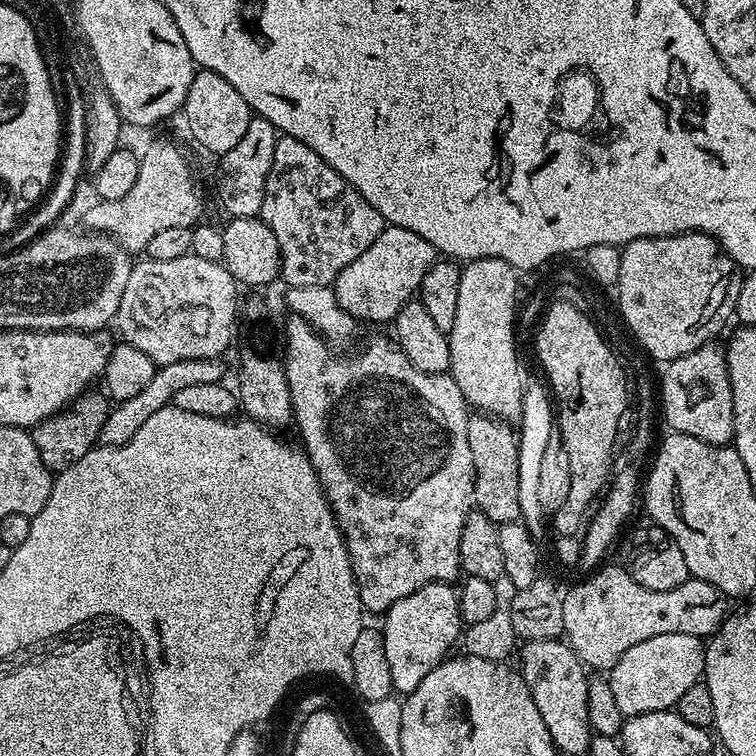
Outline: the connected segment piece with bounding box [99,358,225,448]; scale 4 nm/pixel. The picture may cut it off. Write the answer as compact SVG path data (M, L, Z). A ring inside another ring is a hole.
M186 358L182 362L159 365L154 378L150 378L150 383L139 394L134 394L134 398L126 398L113 403L109 407L108 417L100 431L99 443L105 448L121 448L124 444L129 444L134 438L134 434L138 434L138 430L142 430L142 426L146 423L146 418L150 418L150 414L158 414L158 410L172 404L174 394L178 394L178 390L182 390L186 386L198 386L198 384L209 382L221 383L225 379L224 362L220 358L215 360Z

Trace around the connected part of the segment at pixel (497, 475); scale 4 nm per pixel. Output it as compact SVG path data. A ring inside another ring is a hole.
M483 414L469 415L466 438L474 457L475 511L486 514L494 525L509 524L521 519L519 500L519 446L518 432L507 420L497 420Z

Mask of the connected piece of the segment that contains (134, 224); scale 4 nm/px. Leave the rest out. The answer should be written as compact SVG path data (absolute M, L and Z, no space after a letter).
M156 140L140 156L140 169L138 170L138 182L134 182L133 188L123 196L113 200L97 199L84 212L83 227L89 232L102 232L117 240L129 254L143 253L150 246L150 238L173 226L186 226L192 228L201 223L200 216L200 192L196 189L196 176L184 157L184 152L172 140Z

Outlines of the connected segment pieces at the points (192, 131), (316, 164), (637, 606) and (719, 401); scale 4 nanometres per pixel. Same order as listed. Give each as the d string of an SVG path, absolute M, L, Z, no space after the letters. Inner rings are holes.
M200 70L193 75L190 90L184 99L182 117L188 123L188 132L208 152L223 154L226 150L238 146L242 134L246 134L246 126L250 126L253 111L249 108L246 98L222 78L222 74L214 74L207 70Z
M281 135L274 146L274 162L270 162L270 174L266 178L266 194L262 198L259 219L274 230L274 238L278 238L280 247L280 274L288 288L298 286L335 285L338 274L366 250L382 234L386 222L382 214L338 170L334 170L306 142L298 142L298 138Z
M627 567L603 568L593 571L581 584L563 593L562 622L566 643L589 669L611 670L630 646L638 646L638 642L646 642L646 638L654 638L654 634L711 637L726 619L726 597L710 586L710 582L690 578L682 582L682 586L674 586L674 590L646 590L646 586L634 582Z
M709 342L682 358L671 361L664 372L664 381L658 384L658 400L664 403L664 420L672 432L681 432L707 444L731 445L734 440L734 402L725 349L719 343Z

